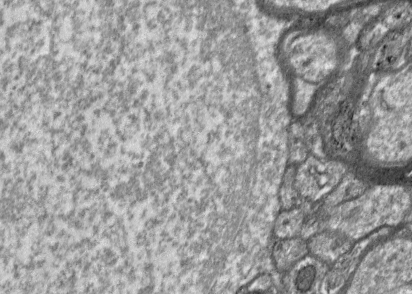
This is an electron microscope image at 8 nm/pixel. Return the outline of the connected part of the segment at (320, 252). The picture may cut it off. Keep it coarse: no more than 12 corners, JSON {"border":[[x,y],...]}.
{"border":[[320,231],[307,241],[309,254],[332,265],[351,250],[345,236]]}

